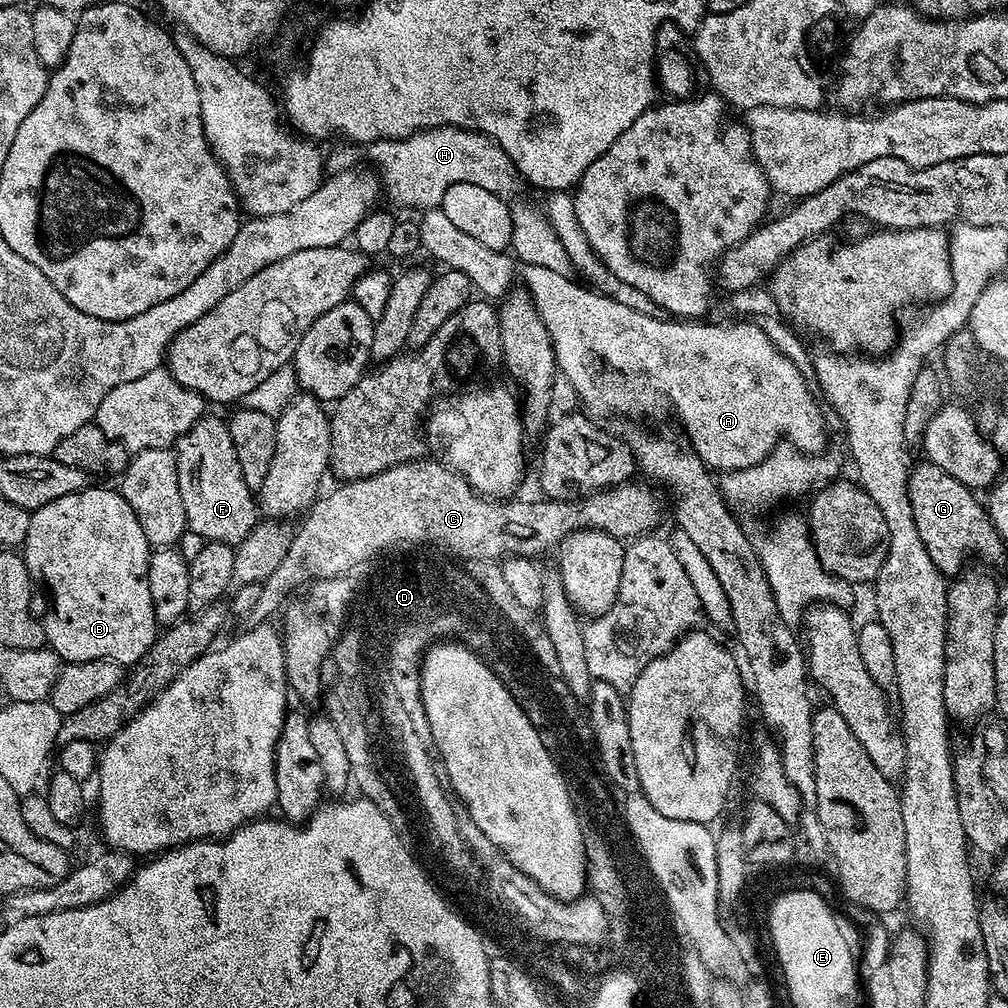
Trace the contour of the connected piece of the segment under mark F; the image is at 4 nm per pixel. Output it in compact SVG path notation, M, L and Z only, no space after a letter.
M211 414L201 416L200 420L193 425L192 429L176 441L174 451L176 454L176 465L178 466L178 490L182 494L182 506L188 519L188 528L204 536L205 541L213 544L230 544L233 546L241 544L250 534L252 527L258 523L258 500L254 495L253 489L246 486L246 478L242 478L242 466L238 466L238 454L234 450L234 438L230 438L230 430L228 429L227 423L223 419L219 420L218 417L211 416Z

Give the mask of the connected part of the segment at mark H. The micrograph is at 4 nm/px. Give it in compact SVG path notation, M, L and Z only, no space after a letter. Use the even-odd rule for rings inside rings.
M425 128L403 139L377 142L371 145L370 152L380 163L386 196L388 192L389 198L404 208L439 209L446 190L459 184L482 186L490 194L507 197L518 181L512 159L490 137L466 128Z

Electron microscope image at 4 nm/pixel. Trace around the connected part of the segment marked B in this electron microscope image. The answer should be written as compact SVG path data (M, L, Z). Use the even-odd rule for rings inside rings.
M89 486L83 488L81 492L66 494L66 498L54 498L54 502L46 502L46 506L35 509L29 518L29 532L22 545L22 555L28 571L32 573L33 577L38 578L39 583L41 580L48 587L49 594L52 595L52 613L49 614L48 620L46 619L46 644L48 648L57 653L61 661L77 664L91 660L112 660L121 666L131 666L137 664L147 654L158 635L158 623L154 606L151 604L150 586L147 582L150 545L146 534L142 534L142 526L134 510L130 510L130 502L126 502L126 498L121 496L115 487Z

